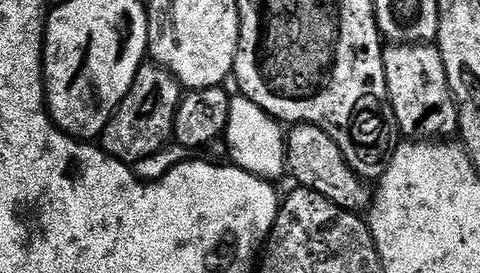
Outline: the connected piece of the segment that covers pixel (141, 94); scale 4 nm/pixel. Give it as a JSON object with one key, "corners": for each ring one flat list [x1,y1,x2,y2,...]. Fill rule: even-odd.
{"corners":[[144,62,133,78,133,86,129,86,129,94,125,94,105,126,101,137,103,151,128,166,157,154,172,143,177,110,184,95,179,79,170,70,154,62]]}

